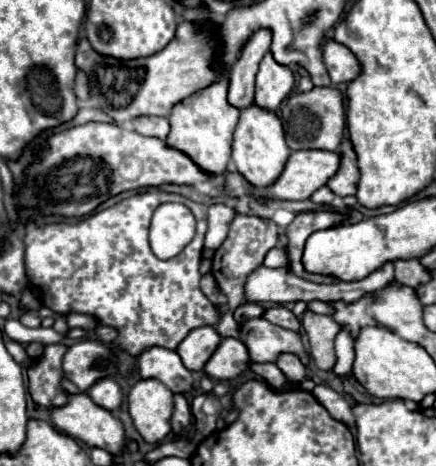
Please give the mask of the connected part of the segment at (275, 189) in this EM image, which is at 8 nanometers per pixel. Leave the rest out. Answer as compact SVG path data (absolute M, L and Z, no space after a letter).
M293 151L281 177L267 187L263 197L301 201L309 199L319 187L337 173L341 155L337 151Z

